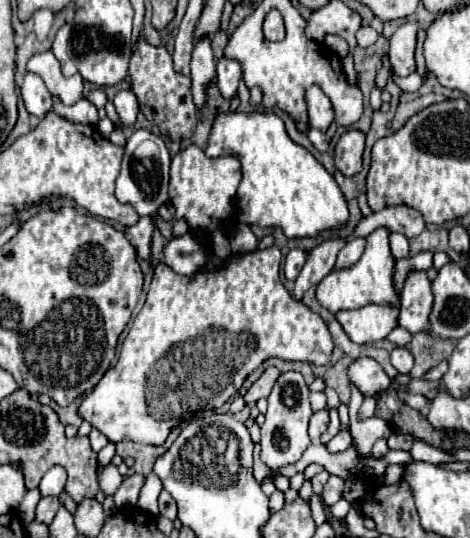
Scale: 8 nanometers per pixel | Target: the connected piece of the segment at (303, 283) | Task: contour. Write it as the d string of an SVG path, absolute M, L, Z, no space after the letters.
M324 240L320 246L316 246L302 272L298 274L296 278L296 286L294 286L294 298L296 300L302 300L304 292L310 288L310 286L316 286L326 274L330 274L334 262L336 262L336 256L338 256L338 250L346 244L346 240Z

